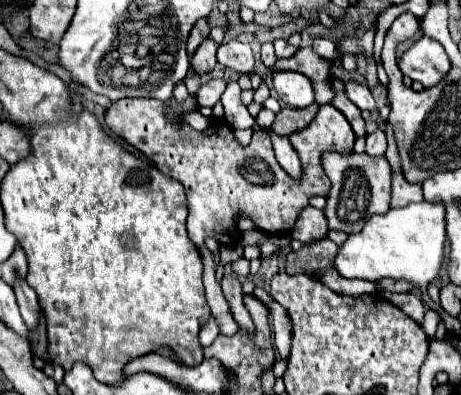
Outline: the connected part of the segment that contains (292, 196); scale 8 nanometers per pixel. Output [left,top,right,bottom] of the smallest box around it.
[105,94,355,247]

